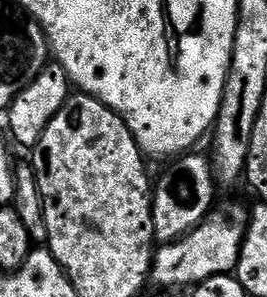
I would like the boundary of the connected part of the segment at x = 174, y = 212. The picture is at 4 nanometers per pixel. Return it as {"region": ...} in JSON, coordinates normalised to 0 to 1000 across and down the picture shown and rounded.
{"region":[[[712,508],[670,525],[652,549],[655,556],[596,609],[588,599],[569,636],[577,791],[607,818],[667,811],[715,785],[809,687],[809,667],[801,667],[809,613],[783,525],[753,529],[742,508]]]}

